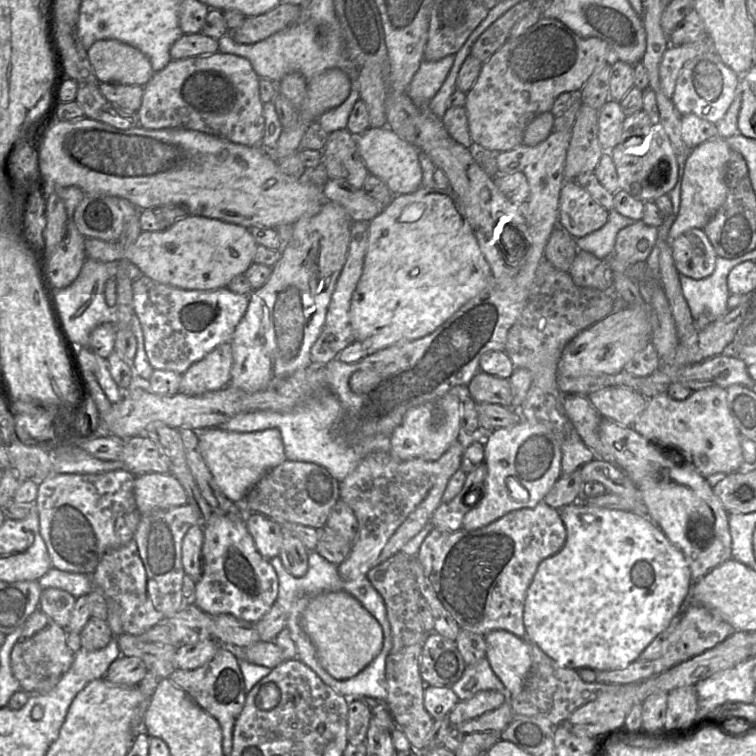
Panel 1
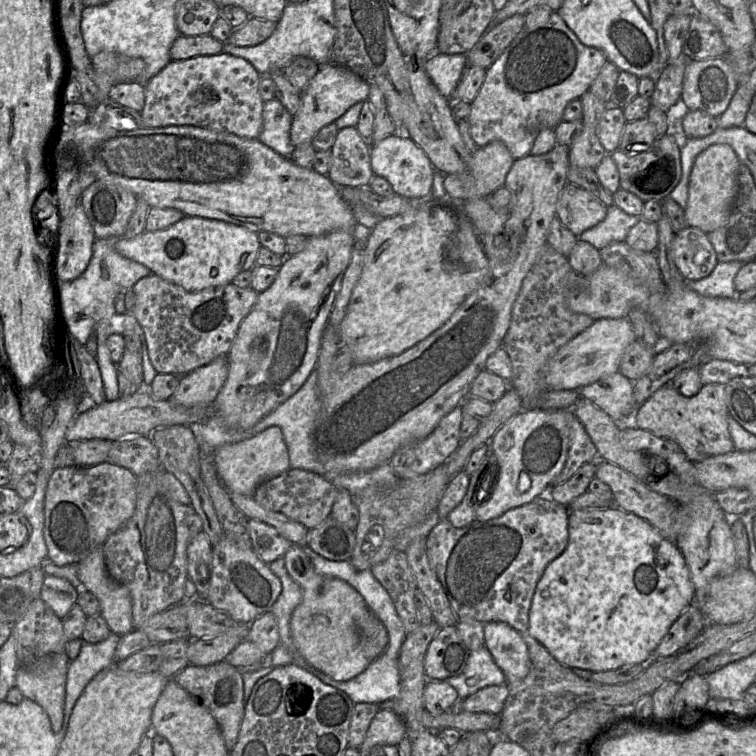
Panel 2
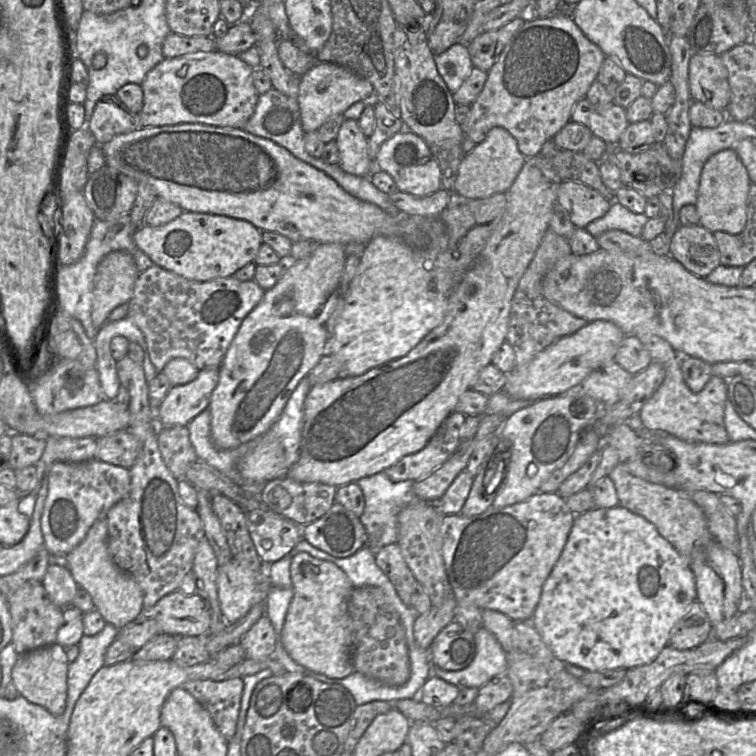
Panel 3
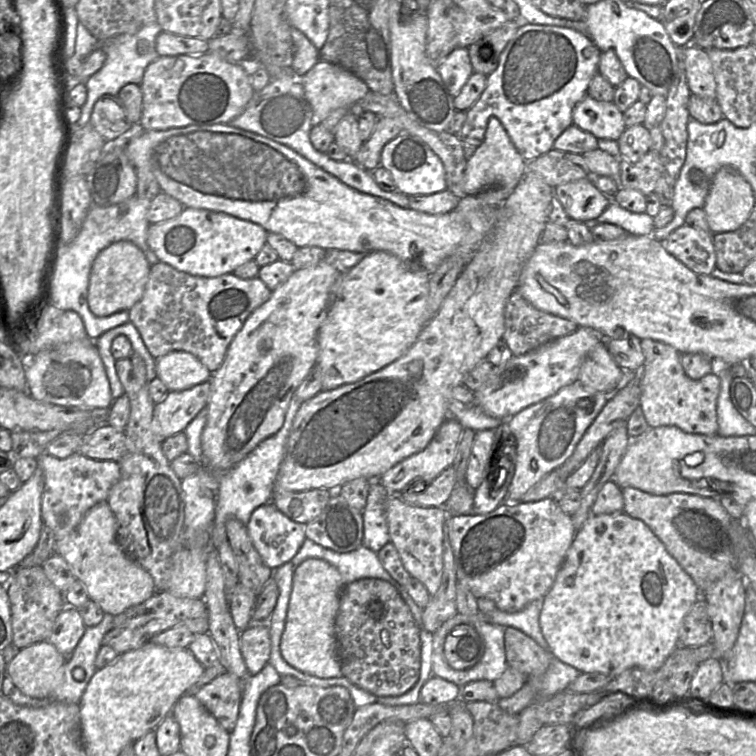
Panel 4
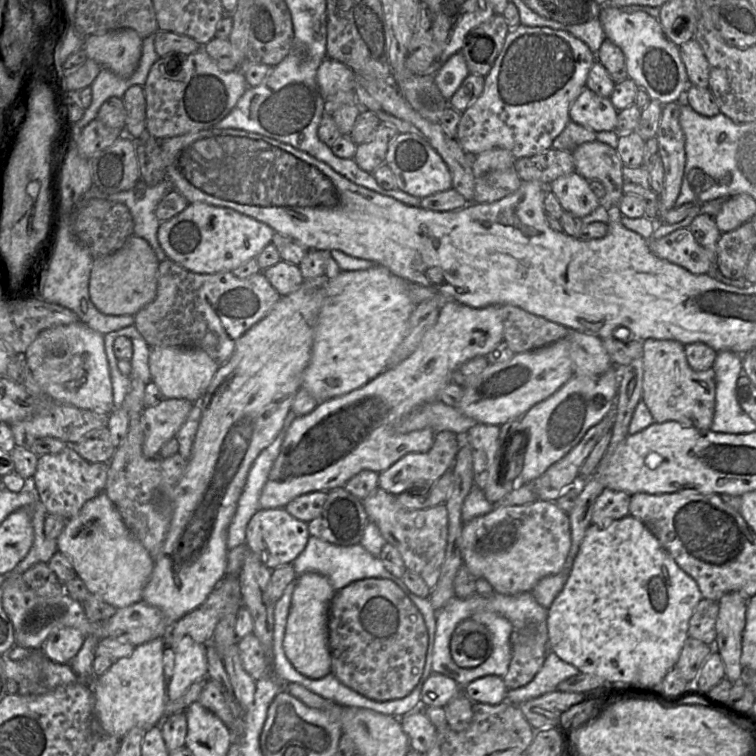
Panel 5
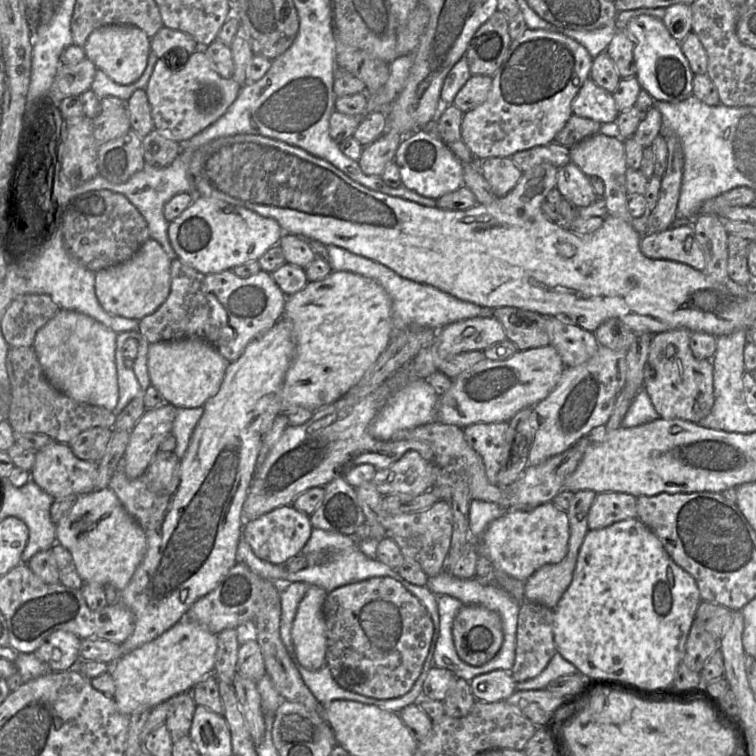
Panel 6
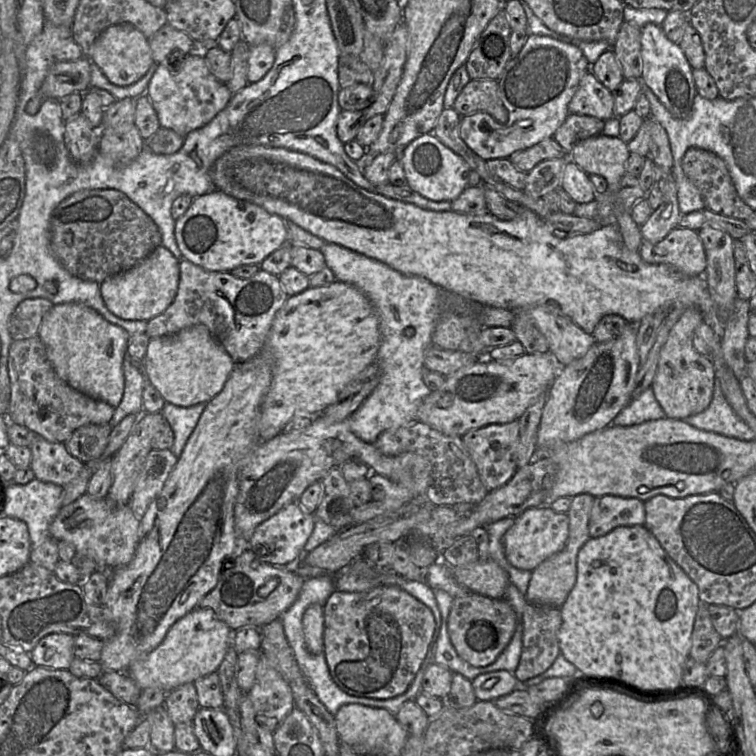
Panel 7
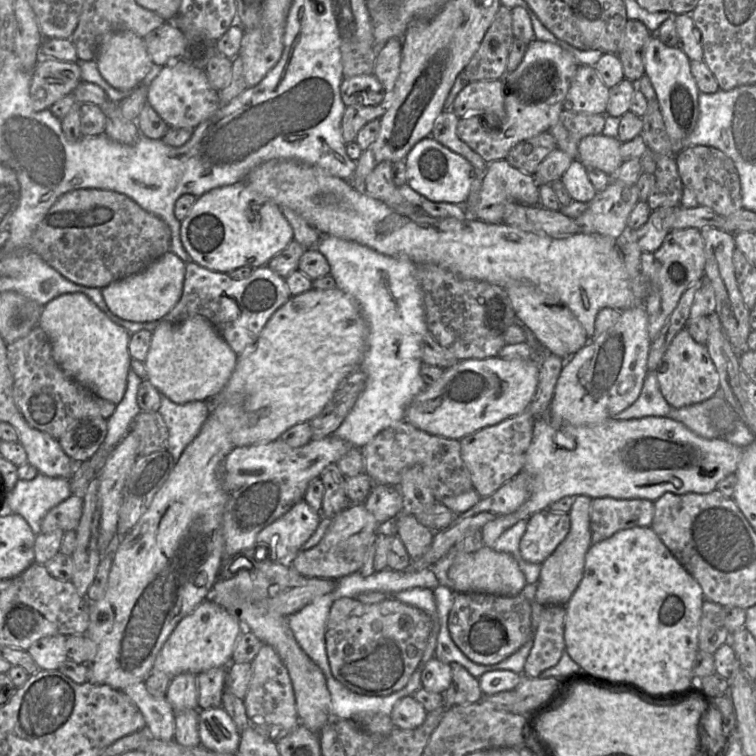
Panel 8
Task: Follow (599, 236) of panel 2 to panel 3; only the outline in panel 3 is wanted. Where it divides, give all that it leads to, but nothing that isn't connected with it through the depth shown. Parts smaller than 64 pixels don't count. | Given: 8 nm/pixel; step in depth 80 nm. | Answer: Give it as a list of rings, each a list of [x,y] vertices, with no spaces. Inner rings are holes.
[[[613,201],[606,214],[590,222],[585,229],[595,238],[608,230],[621,230],[640,237],[648,220],[649,218],[644,213],[633,213],[620,203]]]

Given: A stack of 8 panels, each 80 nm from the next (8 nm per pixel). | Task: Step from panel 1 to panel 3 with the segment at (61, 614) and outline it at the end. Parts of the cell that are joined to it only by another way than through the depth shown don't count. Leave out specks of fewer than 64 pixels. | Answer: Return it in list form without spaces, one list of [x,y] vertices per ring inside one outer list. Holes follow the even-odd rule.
[[[48,565],[42,584],[50,600],[61,608],[71,605],[79,588],[70,570],[60,565]]]

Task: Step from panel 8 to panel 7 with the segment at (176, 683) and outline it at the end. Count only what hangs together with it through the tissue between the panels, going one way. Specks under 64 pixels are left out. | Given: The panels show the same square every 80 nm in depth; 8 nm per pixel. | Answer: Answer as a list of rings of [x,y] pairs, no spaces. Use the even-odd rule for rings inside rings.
[[[185,683],[168,692],[164,706],[175,726],[192,723],[200,707],[194,683]]]

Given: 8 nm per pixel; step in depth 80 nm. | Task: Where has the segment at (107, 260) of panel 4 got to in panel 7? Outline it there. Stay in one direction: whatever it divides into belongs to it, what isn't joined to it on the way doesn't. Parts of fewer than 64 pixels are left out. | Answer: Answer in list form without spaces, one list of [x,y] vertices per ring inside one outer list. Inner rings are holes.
[[[161,245],[133,268],[105,279],[99,286],[103,302],[112,314],[124,320],[149,321],[174,301],[179,279],[179,260]]]

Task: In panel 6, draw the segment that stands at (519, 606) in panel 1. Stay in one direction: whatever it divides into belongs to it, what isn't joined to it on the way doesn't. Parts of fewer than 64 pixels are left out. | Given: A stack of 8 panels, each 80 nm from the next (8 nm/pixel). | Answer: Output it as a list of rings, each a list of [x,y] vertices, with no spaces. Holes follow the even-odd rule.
[[[551,502],[532,509],[510,509],[492,521],[478,541],[479,555],[485,556],[497,571],[520,580],[528,578],[545,564],[556,564],[563,560],[568,551],[569,522],[566,511],[559,510]]]

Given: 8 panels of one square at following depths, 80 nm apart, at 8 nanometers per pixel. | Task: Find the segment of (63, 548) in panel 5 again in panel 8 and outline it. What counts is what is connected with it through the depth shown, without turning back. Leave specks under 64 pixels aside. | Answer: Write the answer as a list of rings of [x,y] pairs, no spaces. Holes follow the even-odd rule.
[[[71,495],[57,506],[50,509],[41,521],[41,533],[56,529],[76,530],[83,510],[83,497]]]

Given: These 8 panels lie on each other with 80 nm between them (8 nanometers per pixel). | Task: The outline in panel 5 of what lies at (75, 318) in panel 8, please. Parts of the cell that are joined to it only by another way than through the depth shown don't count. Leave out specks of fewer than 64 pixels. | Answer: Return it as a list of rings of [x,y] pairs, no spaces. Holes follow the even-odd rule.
[[[81,321],[49,328],[38,334],[24,355],[33,379],[54,400],[107,414],[115,409],[103,334]]]

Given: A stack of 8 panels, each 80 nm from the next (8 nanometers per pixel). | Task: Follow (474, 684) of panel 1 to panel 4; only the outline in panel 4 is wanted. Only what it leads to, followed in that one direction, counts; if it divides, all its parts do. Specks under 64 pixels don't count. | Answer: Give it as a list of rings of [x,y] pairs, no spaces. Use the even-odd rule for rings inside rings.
[[[479,622],[474,624],[474,629],[484,641],[485,651],[481,660],[473,667],[455,671],[449,665],[442,665],[440,678],[452,682],[462,688],[464,685],[479,681],[498,679],[508,667],[505,653],[505,629],[498,624]]]

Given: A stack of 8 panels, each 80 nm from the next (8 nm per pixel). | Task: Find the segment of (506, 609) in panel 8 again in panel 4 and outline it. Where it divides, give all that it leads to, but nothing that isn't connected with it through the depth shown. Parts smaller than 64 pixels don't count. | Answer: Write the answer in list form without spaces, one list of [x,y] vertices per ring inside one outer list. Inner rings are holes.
[[[460,624],[446,636],[444,656],[455,670],[464,670],[477,664],[485,651],[484,641],[474,627]]]

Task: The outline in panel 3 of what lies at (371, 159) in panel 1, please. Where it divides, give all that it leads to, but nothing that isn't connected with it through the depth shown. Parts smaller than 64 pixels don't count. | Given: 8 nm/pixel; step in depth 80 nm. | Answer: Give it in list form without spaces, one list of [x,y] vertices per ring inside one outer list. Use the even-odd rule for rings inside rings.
[[[408,130],[393,135],[381,145],[374,167],[389,174],[399,192],[425,197],[442,188],[440,167],[430,147],[421,137]]]

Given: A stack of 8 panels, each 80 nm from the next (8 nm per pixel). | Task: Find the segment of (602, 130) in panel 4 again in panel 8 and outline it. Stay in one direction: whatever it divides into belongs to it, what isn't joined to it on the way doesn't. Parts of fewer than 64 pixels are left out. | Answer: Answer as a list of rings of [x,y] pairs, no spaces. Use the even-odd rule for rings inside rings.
[[[580,64],[571,80],[563,107],[579,113],[606,114],[608,99],[609,88],[596,69]]]

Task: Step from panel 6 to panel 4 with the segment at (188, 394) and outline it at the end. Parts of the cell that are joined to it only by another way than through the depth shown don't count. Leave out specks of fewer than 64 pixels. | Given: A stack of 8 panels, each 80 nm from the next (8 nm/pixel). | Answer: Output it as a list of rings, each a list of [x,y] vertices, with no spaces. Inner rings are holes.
[[[173,351],[155,362],[157,377],[169,391],[182,391],[211,379],[209,369],[193,354]]]

